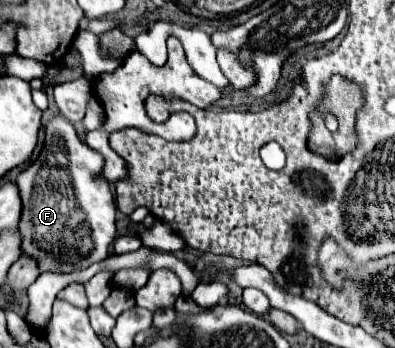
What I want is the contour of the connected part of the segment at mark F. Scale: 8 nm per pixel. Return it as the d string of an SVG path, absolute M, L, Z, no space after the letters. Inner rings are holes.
M52 117L46 125L46 139L38 159L26 167L18 177L18 189L22 197L22 219L20 231L24 235L22 249L32 255L40 263L40 273L44 271L76 271L86 269L92 263L100 263L110 255L110 245L116 237L114 227L114 197L110 191L110 183L102 175L102 155L90 149L80 141L74 125L62 117Z

